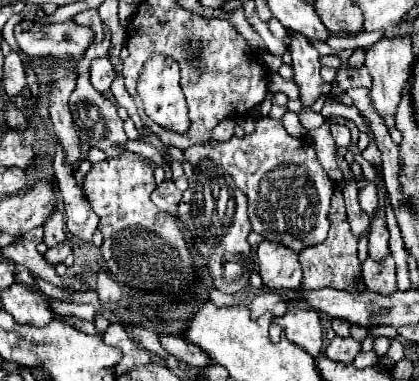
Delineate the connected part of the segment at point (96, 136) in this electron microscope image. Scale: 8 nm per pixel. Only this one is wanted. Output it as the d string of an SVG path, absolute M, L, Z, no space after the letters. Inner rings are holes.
M104 24L105 27L105 37L103 41L99 44L91 44L85 52L83 61L79 63L79 67L75 69L77 71L77 87L75 91L71 93L71 99L69 99L69 109L73 113L73 121L75 121L75 129L81 137L83 143L91 145L91 147L97 147L101 149L103 153L107 153L107 157L119 157L127 151L127 133L123 131L123 119L117 115L117 107L113 103L111 97L99 93L93 89L90 81L90 63L91 60L97 57L107 57L111 32L109 27Z

